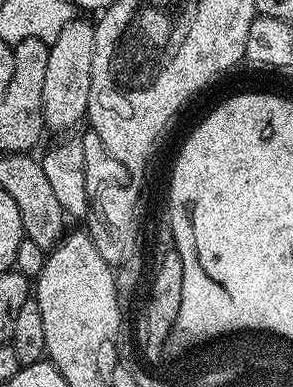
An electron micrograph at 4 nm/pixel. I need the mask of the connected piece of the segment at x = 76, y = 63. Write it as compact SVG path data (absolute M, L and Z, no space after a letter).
M76 19L64 27L57 39L50 44L42 92L43 123L48 130L74 130L71 128L87 114L89 86L92 83L94 38L94 24L89 21L87 23L83 19Z

